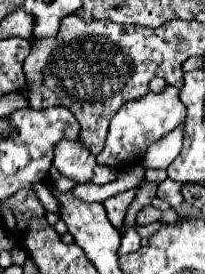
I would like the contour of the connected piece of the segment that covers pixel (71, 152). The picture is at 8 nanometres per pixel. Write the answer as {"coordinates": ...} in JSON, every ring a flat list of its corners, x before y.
{"coordinates":[[62,139,54,147,54,165,64,177,78,183,90,183,96,167,96,157,84,147,82,141]]}

